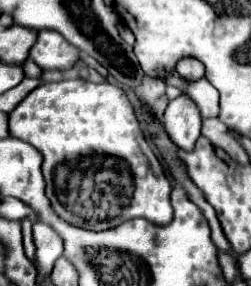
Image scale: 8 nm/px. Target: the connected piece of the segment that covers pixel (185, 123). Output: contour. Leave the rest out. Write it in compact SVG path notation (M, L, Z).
M186 95L172 99L164 113L164 129L170 139L184 151L192 151L196 139L200 137L200 111Z

